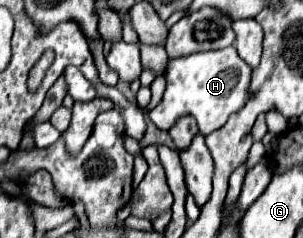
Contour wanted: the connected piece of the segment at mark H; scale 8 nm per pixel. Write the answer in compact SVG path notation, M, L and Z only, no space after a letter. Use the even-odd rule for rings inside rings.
M225 47L221 51L199 51L187 57L171 59L165 75L167 75L167 89L161 103L149 113L151 121L159 129L169 129L177 117L193 115L197 119L199 131L209 135L217 127L225 125L233 111L239 111L249 99L249 75L251 67L239 57L235 47Z

